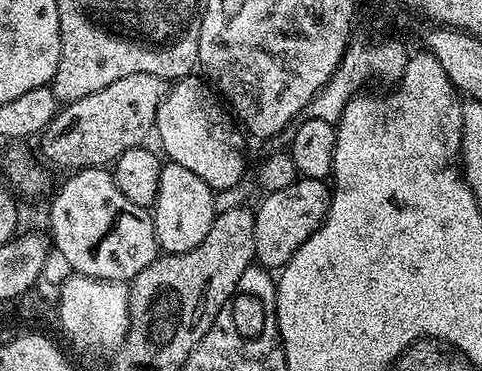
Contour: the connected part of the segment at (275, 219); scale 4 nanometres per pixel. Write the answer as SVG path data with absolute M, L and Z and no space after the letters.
M301 177L292 185L286 186L285 189L269 192L265 196L266 200L254 211L255 260L267 269L282 268L294 256L296 249L300 249L300 245L304 245L304 241L308 241L308 237L312 237L312 233L316 233L316 229L320 229L326 216L326 210L330 207L330 192L331 188L323 180Z

